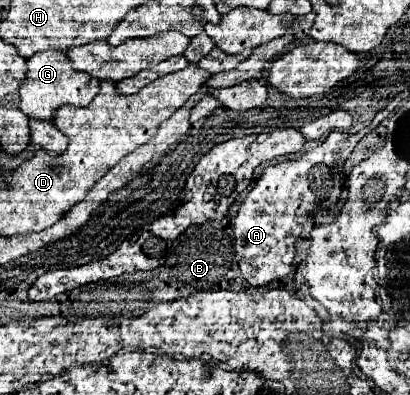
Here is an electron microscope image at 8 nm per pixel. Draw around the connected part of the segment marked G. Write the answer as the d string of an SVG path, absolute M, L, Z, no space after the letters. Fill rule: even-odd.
M41 51L35 53L31 59L27 59L27 77L19 87L19 95L21 95L19 107L29 119L53 121L55 111L61 105L87 107L97 93L99 93L99 79L75 71L65 51Z

